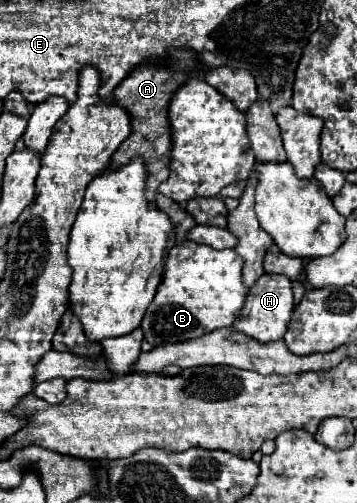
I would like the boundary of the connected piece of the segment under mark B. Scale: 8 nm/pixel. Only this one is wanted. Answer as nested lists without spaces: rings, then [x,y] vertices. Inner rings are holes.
[[[201,224],[193,226],[187,232],[187,238],[189,240],[175,244],[167,252],[161,286],[143,316],[143,334],[151,346],[161,346],[163,342],[185,342],[217,328],[231,326],[245,304],[247,288],[241,280],[243,262],[235,250],[223,250],[233,248],[237,238],[225,228]]]

